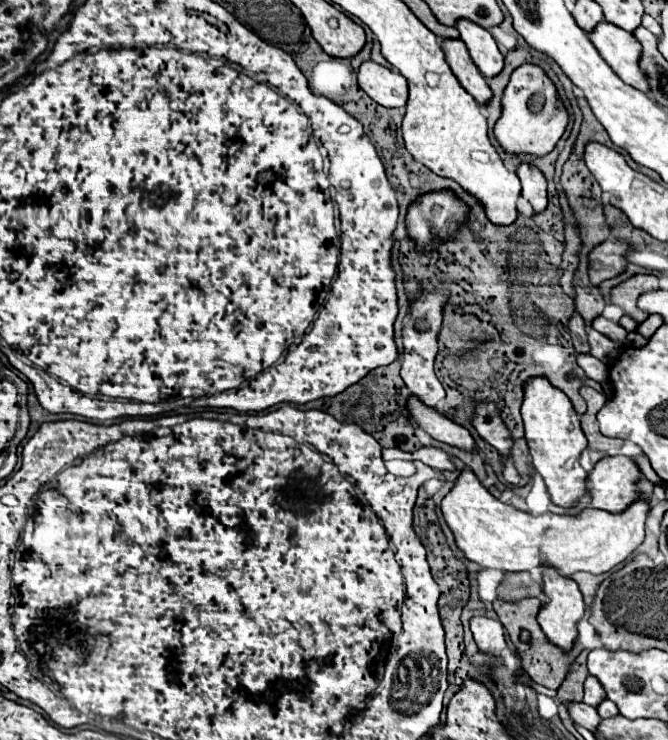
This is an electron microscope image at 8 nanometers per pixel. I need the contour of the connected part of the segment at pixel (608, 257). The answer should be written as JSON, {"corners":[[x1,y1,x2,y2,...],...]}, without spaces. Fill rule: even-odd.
{"corners":[[606,239,604,243,596,245,590,253,590,269,588,269,588,277,592,285,600,285,604,279,610,279,618,273,624,271,626,267,626,259,624,253,628,251,628,243,622,243,618,239]]}

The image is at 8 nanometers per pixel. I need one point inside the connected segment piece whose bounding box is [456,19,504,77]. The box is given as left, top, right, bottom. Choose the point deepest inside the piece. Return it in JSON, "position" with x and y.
{"position":[481,45]}

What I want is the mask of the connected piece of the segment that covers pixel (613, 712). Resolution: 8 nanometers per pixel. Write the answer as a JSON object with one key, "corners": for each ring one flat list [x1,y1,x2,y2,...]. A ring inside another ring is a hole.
{"corners":[[604,699,600,705,598,705,598,715,602,717,602,719,608,719,608,717,616,717,620,711,618,711,618,707,616,707,616,703,612,703,610,699]]}

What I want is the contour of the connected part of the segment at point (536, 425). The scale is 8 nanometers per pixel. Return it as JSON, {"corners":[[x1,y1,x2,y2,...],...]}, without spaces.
{"corners":[[536,375,524,383,522,419,534,469,542,475,552,501,556,505,570,507,586,493,586,471,578,459,586,449,586,435,580,427,580,417,576,415,570,399,560,389,556,389,556,385,548,383,548,379,542,375]]}

